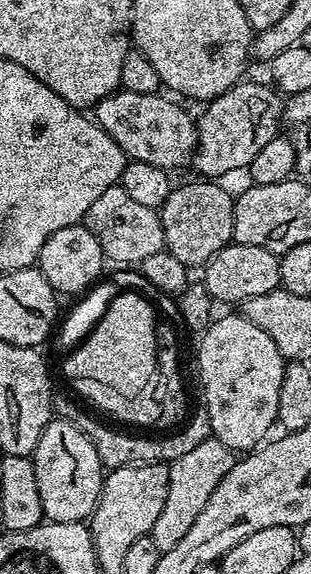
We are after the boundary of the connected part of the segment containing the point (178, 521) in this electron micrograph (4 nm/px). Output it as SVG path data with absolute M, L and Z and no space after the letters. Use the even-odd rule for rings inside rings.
M213 437L205 439L196 449L184 453L175 463L169 464L170 476L168 477L168 498L164 501L164 509L160 509L160 517L156 517L156 525L152 525L149 537L156 541L156 549L162 552L170 551L184 533L188 533L188 525L196 521L196 513L204 509L212 489L220 485L224 473L232 469L235 452L230 451L220 440Z

